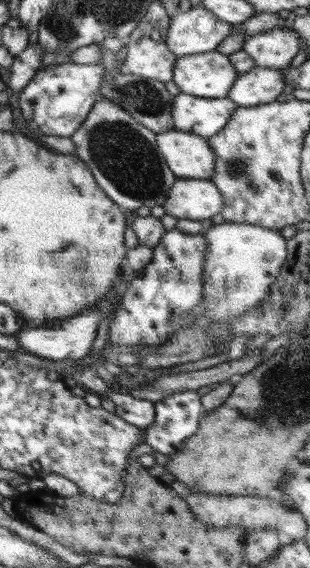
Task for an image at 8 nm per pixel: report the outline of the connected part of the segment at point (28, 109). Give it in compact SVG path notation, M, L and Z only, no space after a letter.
M71 62L39 69L19 94L19 109L25 122L41 134L70 138L88 119L99 100L103 72L102 63L79 65Z

